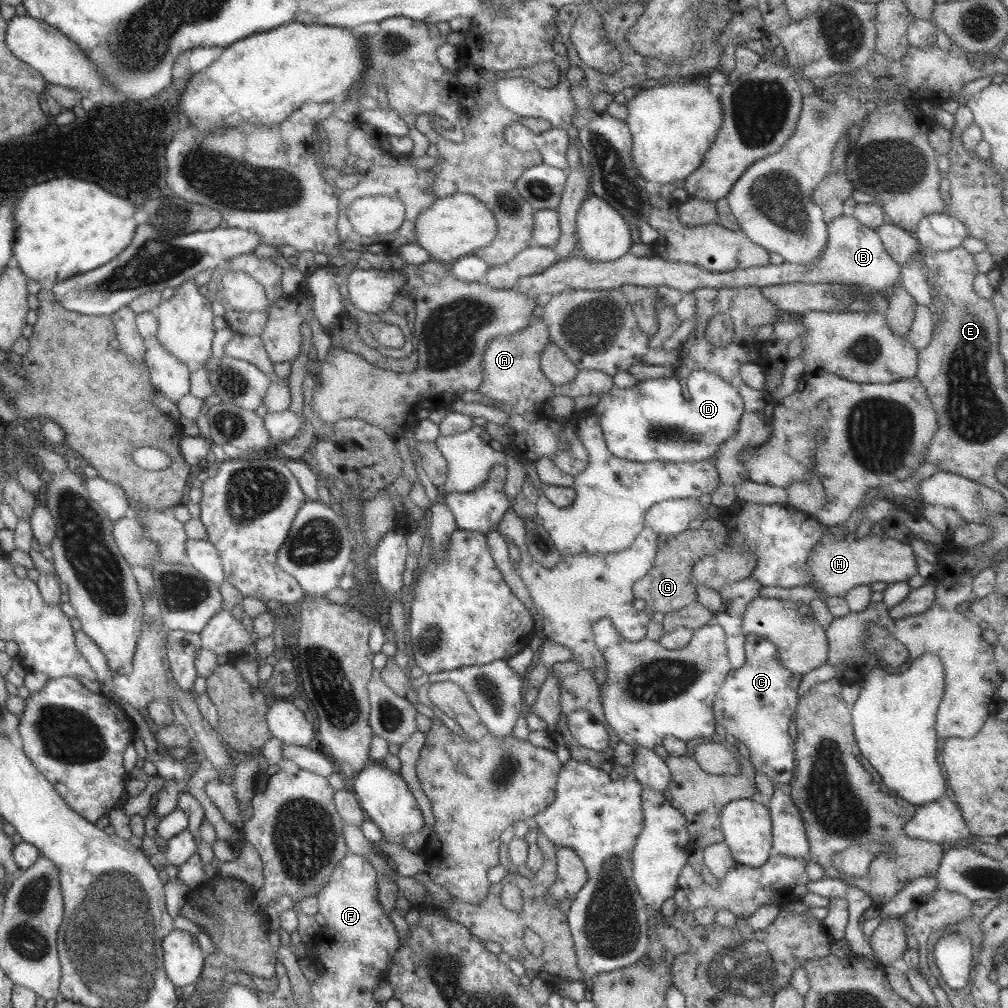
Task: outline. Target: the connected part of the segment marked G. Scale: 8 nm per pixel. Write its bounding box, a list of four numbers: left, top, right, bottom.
[632,519,728,614]

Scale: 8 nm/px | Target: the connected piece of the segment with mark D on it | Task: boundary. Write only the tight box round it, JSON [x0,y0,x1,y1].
[594,371,743,462]

